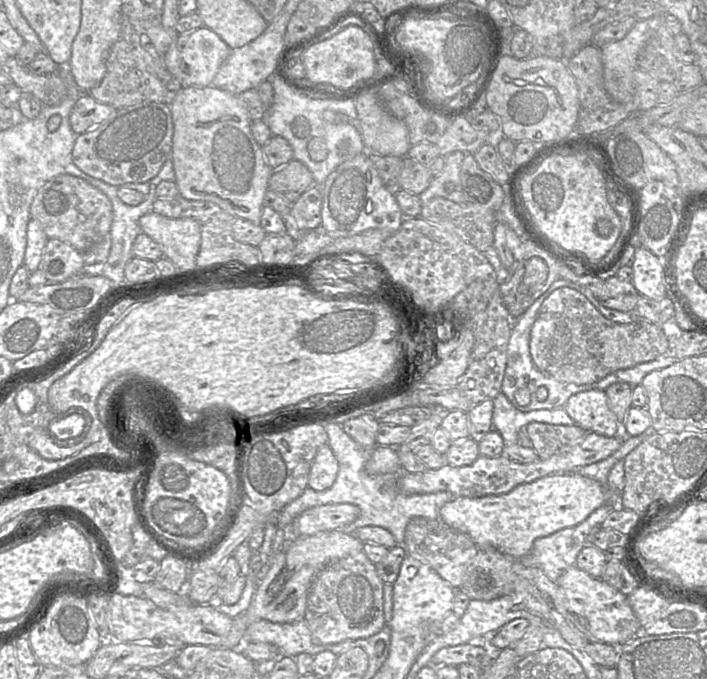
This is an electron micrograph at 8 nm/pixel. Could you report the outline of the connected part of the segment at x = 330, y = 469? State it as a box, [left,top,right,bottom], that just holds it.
[308,444,338,491]

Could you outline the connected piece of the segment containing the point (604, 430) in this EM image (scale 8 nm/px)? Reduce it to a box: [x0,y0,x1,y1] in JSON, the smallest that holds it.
[564,390,621,437]

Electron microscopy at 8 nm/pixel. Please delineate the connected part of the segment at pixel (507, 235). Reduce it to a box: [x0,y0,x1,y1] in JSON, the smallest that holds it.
[493,223,523,274]

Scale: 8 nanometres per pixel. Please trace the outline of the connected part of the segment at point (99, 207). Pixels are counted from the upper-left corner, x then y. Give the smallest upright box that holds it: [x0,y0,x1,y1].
[30,174,113,252]

